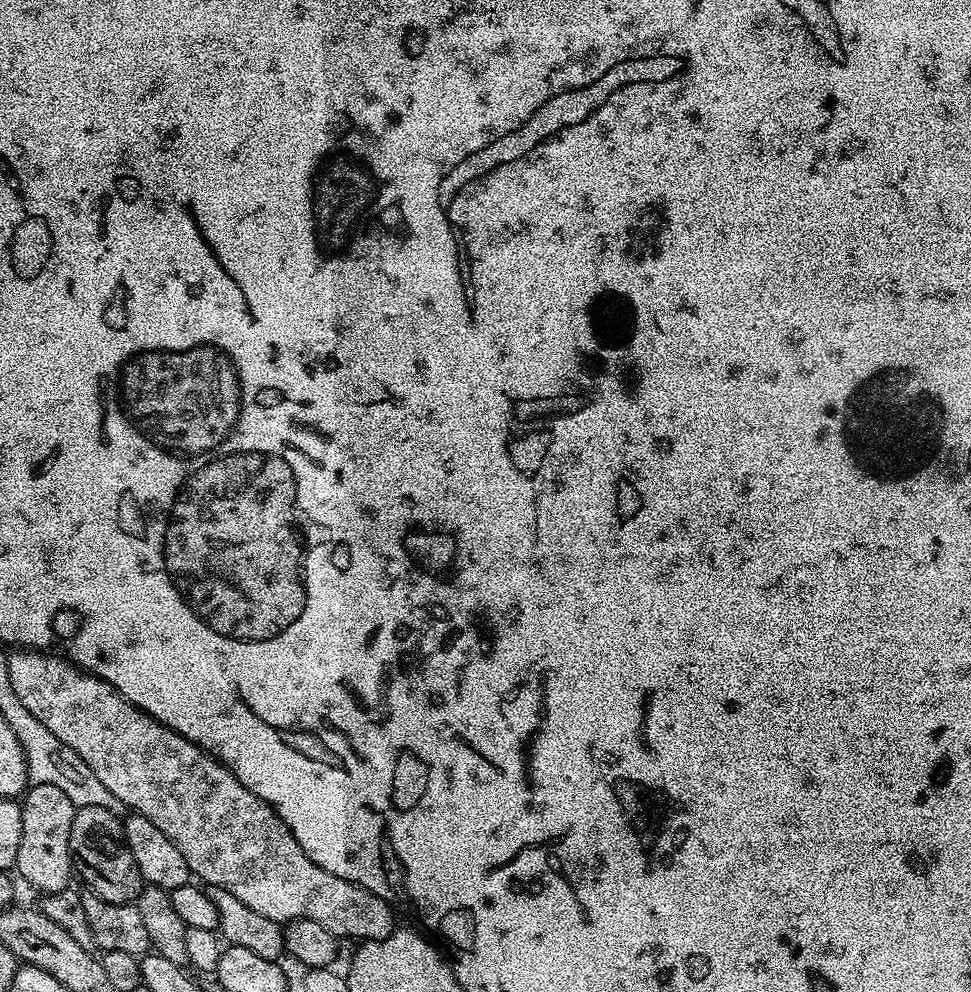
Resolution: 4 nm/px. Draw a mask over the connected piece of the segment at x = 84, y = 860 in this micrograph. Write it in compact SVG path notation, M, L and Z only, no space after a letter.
M82 806L74 814L74 823L70 825L70 850L74 860L74 872L88 883L87 887L96 896L101 896L106 902L115 904L131 904L140 895L142 881L138 862L134 862L134 854L130 854L128 843L124 840L124 826L121 817L110 810L102 810L102 806Z

